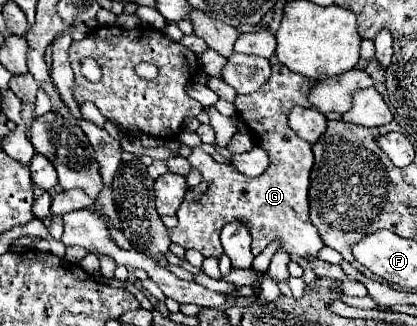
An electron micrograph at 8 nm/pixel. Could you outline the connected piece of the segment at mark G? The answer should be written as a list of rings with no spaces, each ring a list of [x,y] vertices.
[[[284,65],[272,67],[270,81],[252,95],[236,97],[236,111],[240,119],[248,125],[256,143],[270,153],[270,167],[260,177],[244,177],[230,163],[220,165],[210,155],[194,147],[188,155],[194,169],[202,173],[202,183],[188,189],[184,203],[180,205],[176,217],[178,227],[168,229],[172,243],[182,245],[184,249],[196,249],[204,257],[220,257],[224,249],[220,245],[220,231],[226,223],[240,221],[248,227],[252,235],[252,253],[258,255],[272,241],[280,241],[280,251],[288,255],[298,255],[300,259],[318,259],[318,251],[324,247],[324,241],[318,235],[318,229],[310,221],[308,205],[308,187],[310,187],[310,169],[312,169],[312,145],[298,139],[288,127],[288,113],[292,107],[302,105],[310,107],[306,93],[314,85],[314,79],[292,73]]]

